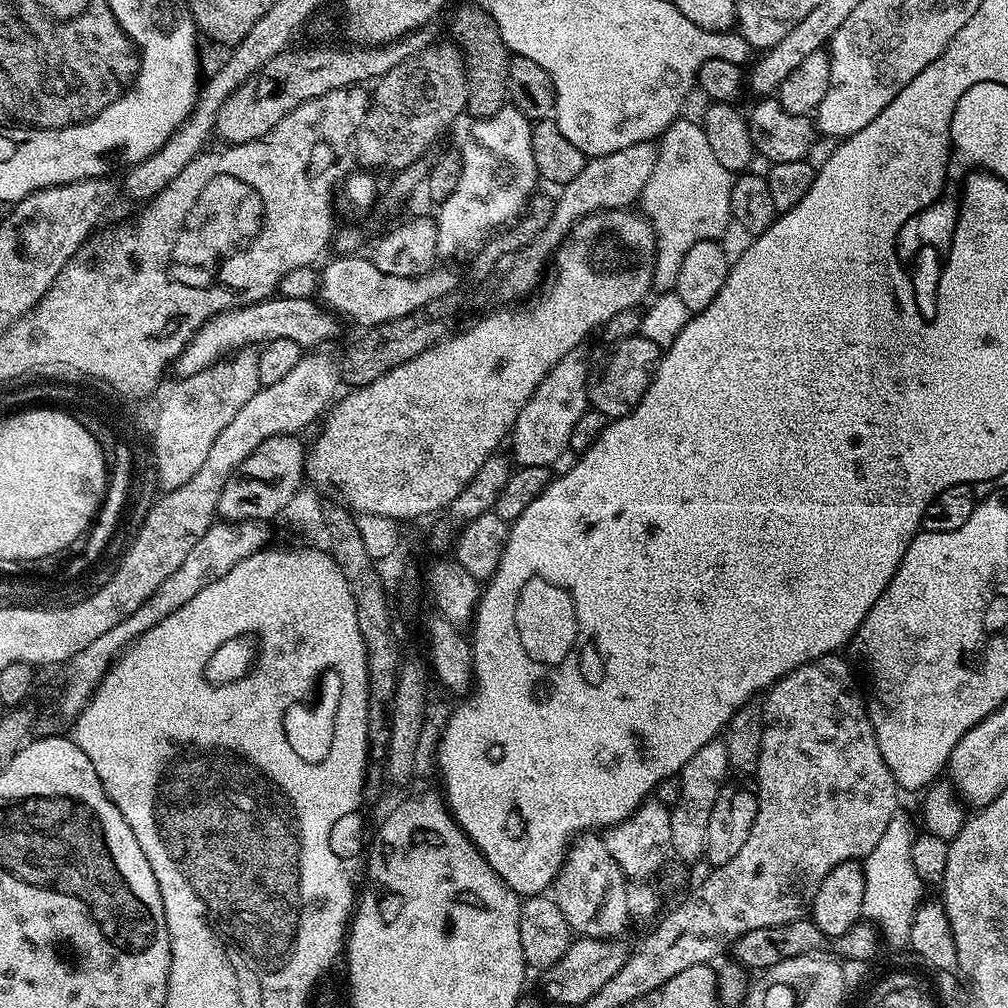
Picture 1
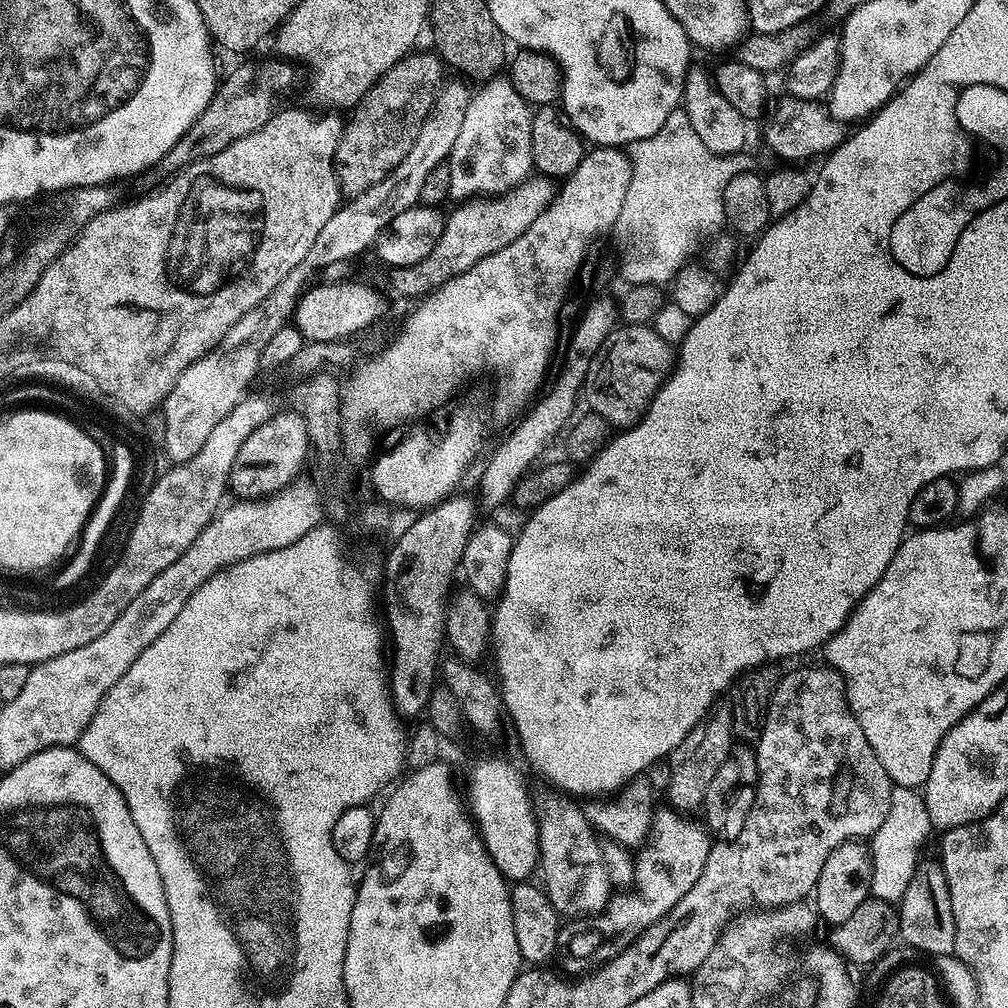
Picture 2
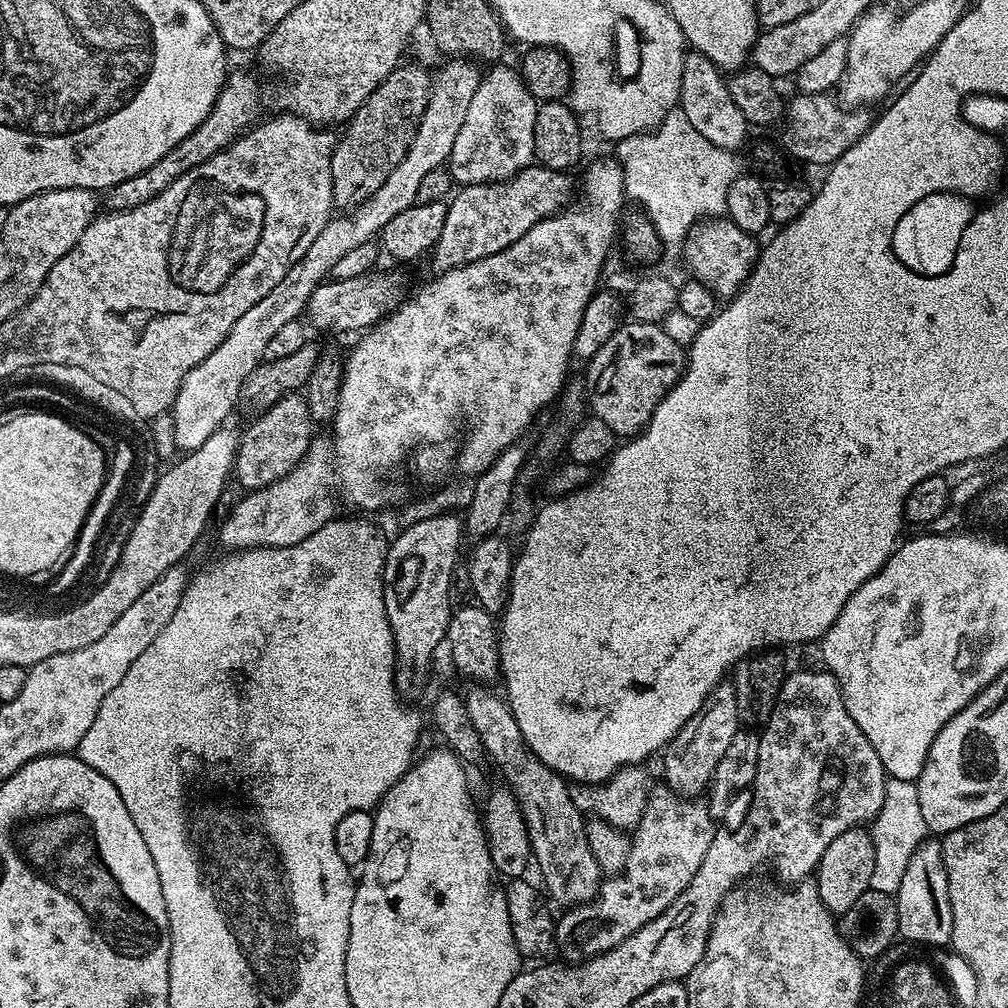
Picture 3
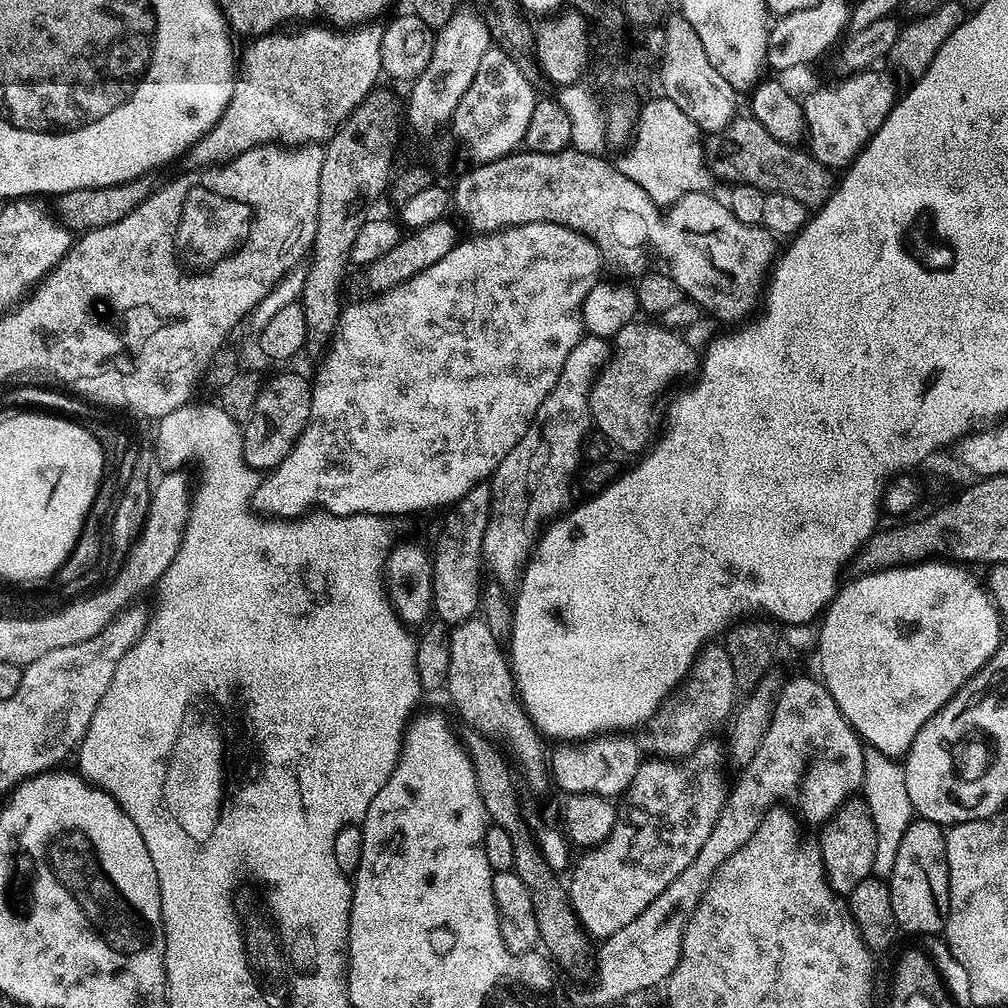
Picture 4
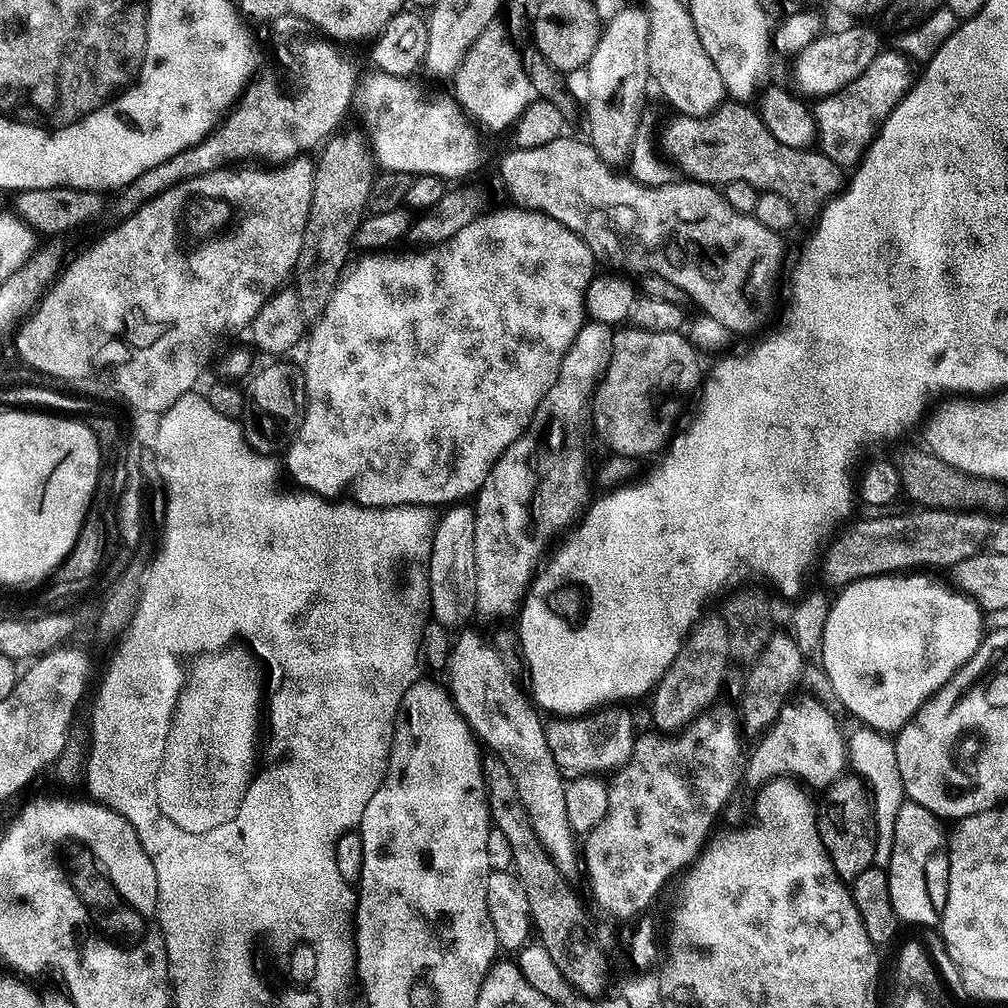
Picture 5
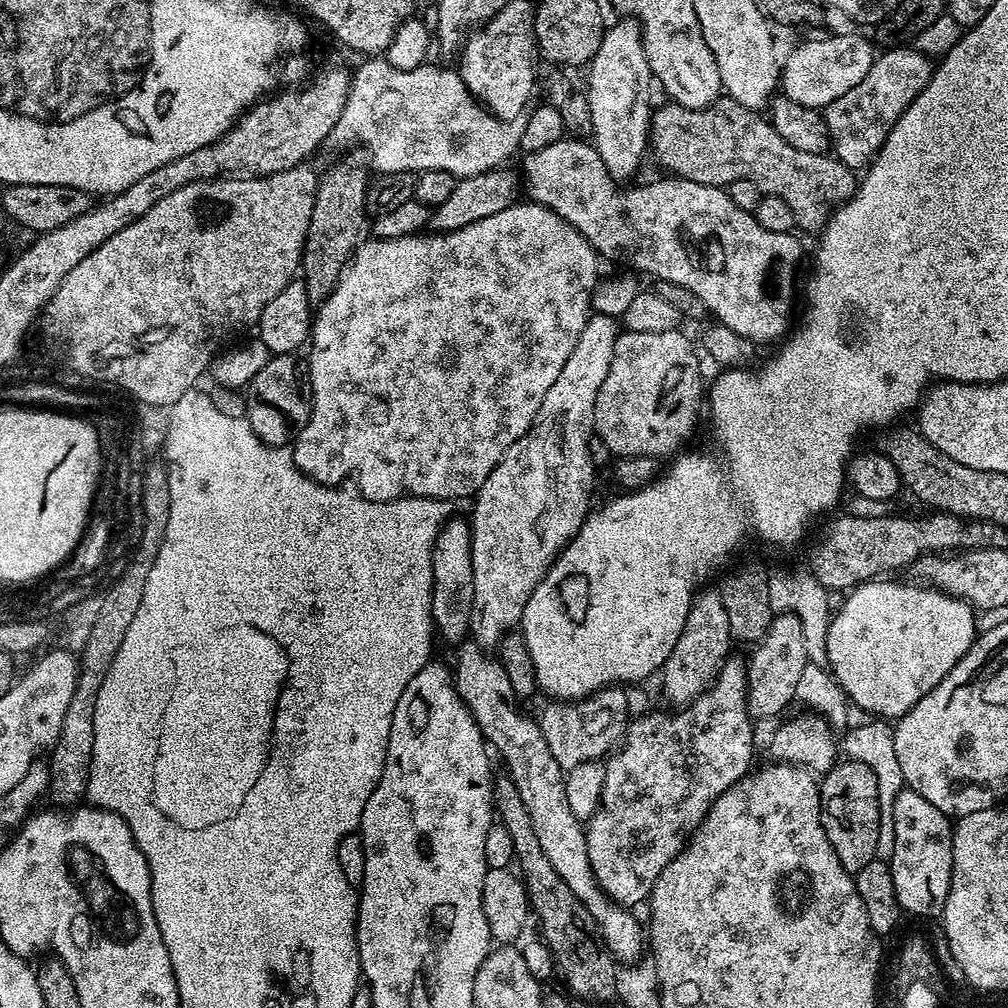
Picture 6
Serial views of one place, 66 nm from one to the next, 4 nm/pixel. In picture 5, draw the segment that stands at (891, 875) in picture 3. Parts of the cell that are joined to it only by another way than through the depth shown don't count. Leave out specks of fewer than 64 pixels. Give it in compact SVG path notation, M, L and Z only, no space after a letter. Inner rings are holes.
M863 726L849 733L848 757L851 769L867 784L875 814L875 852L873 865L886 868L893 853L893 840L897 816L906 801L905 787L898 769L895 743L885 734Z

